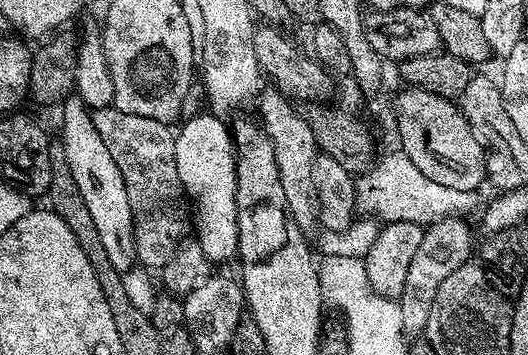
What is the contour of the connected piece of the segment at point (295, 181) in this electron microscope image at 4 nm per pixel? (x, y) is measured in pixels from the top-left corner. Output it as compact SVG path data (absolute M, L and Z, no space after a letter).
M265 88L259 94L259 101L260 117L258 116L258 121L274 147L274 159L278 163L278 175L282 179L282 192L286 195L290 215L294 215L294 223L298 223L301 230L310 233L318 221L316 191L312 188L312 168L314 159L318 156L314 133L310 131L303 112L299 108L295 109L296 105L279 89Z

